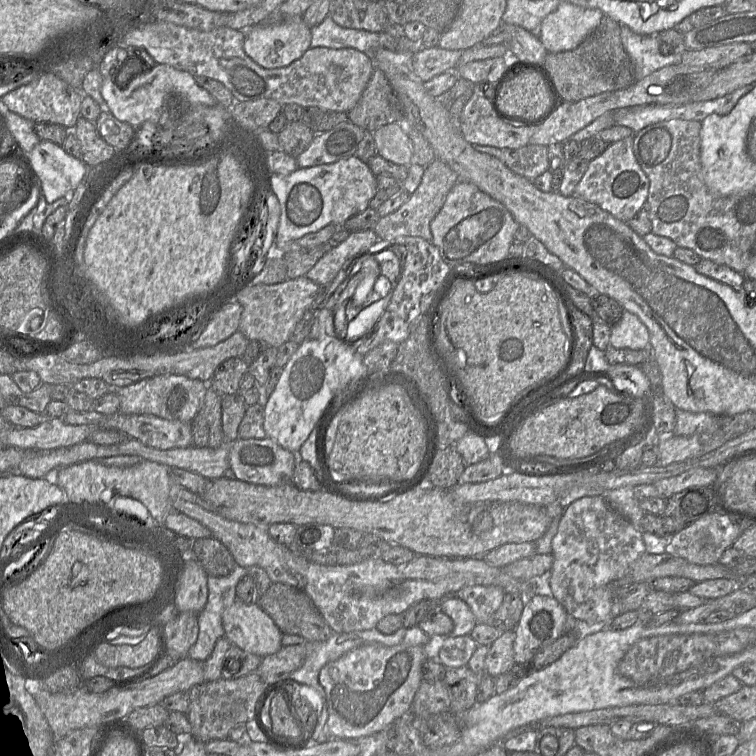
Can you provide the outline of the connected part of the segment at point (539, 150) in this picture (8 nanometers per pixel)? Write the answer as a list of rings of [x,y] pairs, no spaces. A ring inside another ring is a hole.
[[[528,144],[518,149],[502,149],[498,158],[512,172],[532,181],[548,170],[547,147]]]

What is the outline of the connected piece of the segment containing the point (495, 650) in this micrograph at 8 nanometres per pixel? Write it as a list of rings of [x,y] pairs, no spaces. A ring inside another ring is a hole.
[[[507,631],[489,646],[485,659],[485,672],[496,678],[509,672],[516,664],[514,660],[514,631]]]

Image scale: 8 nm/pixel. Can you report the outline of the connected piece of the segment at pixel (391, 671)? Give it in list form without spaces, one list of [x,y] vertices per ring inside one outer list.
[[[367,644],[359,646],[345,655],[341,656],[336,661],[330,662],[326,664],[319,672],[319,683],[324,689],[324,706],[326,706],[328,711],[328,718],[325,725],[325,732],[327,735],[327,741],[333,740],[348,740],[348,741],[358,741],[365,737],[371,736],[378,732],[381,732],[393,725],[411,712],[412,701],[413,698],[422,682],[421,676],[421,667],[422,664],[426,661],[426,657],[424,655],[424,649],[421,646],[406,646],[406,645],[397,645],[386,647],[377,644]]]

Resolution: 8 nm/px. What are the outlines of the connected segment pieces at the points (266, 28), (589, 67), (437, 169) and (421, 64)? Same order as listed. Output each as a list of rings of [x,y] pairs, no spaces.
[[[303,16],[289,17],[274,24],[257,24],[244,30],[244,52],[263,68],[283,68],[298,60],[310,48],[311,30]]]
[[[603,15],[599,25],[573,50],[547,53],[544,66],[563,102],[575,102],[591,96],[621,90],[636,81],[635,66],[624,49],[620,24]]]
[[[435,158],[424,168],[421,183],[415,192],[409,195],[407,201],[398,210],[380,217],[373,231],[382,240],[392,240],[402,236],[414,236],[431,242],[430,223],[441,210],[449,191],[457,181],[458,177],[456,173],[445,162]]]
[[[422,48],[413,53],[413,71],[422,81],[427,82],[433,77],[455,72],[463,50],[445,50],[442,48]]]

